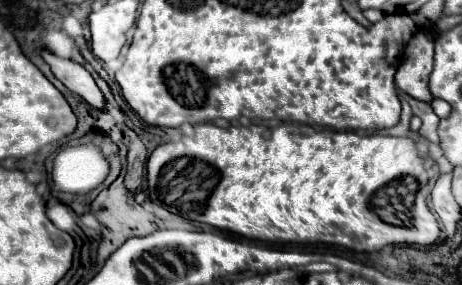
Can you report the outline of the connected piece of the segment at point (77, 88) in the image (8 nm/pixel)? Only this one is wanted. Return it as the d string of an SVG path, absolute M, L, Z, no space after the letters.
M43 50L43 60L51 66L51 72L55 74L57 80L63 82L63 86L67 86L73 94L81 96L89 106L97 110L105 110L105 100L99 86L81 64L73 60L63 60L47 50Z

